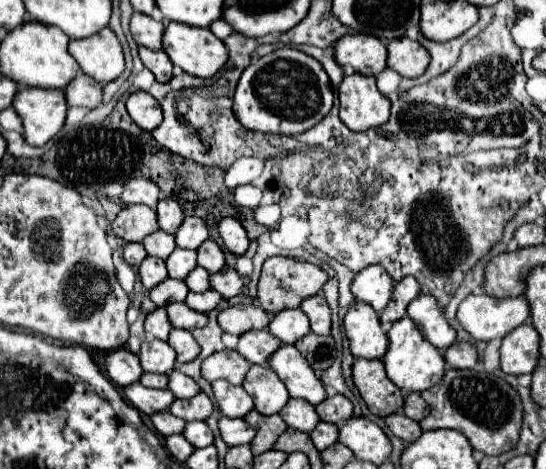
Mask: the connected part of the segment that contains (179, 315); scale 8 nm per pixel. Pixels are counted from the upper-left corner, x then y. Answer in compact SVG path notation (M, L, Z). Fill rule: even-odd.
M167 303L165 305L167 309L167 317L169 317L169 323L173 327L179 327L179 329L197 329L197 327L203 327L207 323L207 315L205 313L199 313L199 311L193 311L189 309L185 303Z

